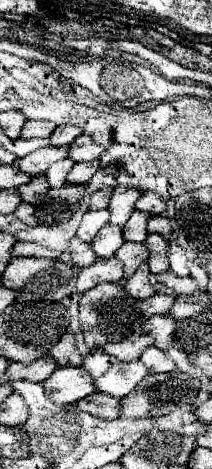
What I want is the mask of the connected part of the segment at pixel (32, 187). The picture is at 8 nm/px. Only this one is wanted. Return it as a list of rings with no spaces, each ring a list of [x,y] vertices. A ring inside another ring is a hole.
[[[42,174],[42,176],[36,176],[36,178],[32,178],[28,184],[24,184],[24,186],[20,186],[18,190],[20,190],[20,196],[22,196],[22,202],[30,202],[30,204],[38,204],[40,202],[40,198],[48,192],[48,180],[46,180],[46,176]]]

